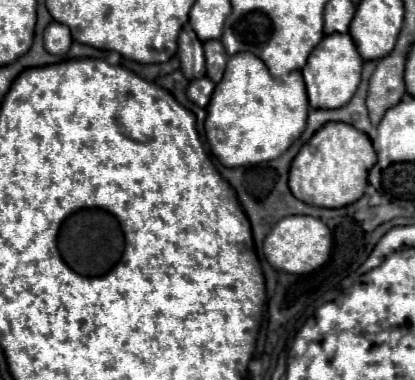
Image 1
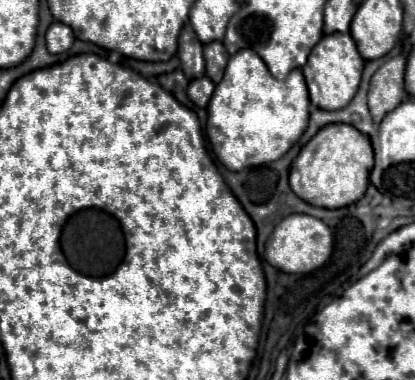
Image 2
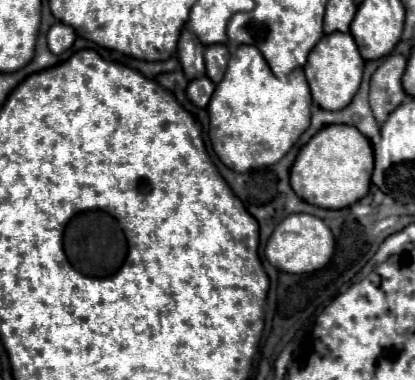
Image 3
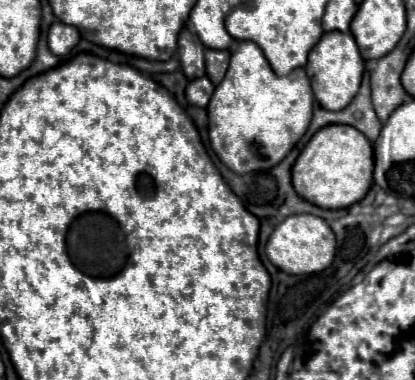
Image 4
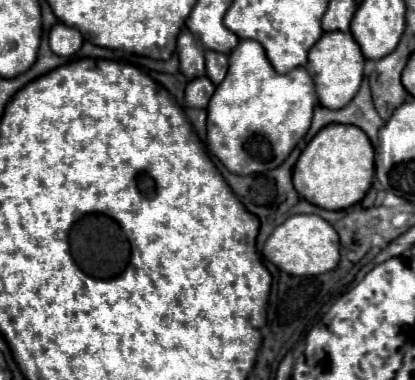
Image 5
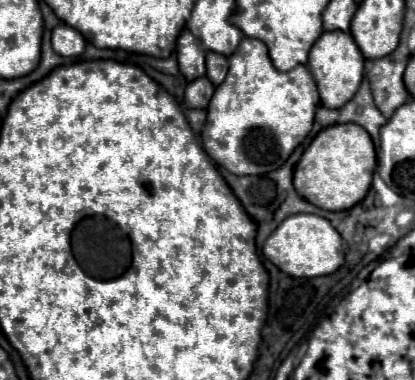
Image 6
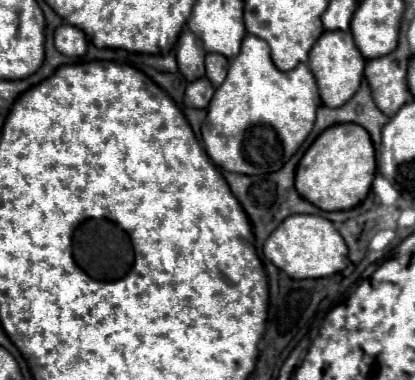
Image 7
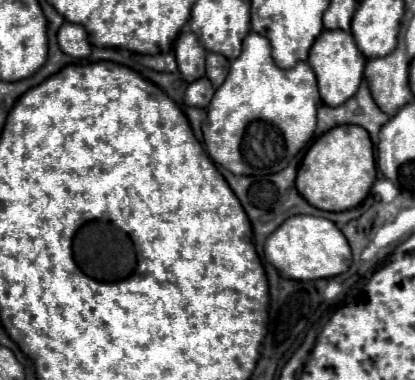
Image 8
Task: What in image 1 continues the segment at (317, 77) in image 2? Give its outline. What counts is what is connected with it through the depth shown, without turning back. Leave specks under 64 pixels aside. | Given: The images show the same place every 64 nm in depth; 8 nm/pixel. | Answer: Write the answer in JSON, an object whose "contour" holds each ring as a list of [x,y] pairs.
{"contour":[[[350,34],[326,36],[308,56],[308,64],[302,68],[306,92],[312,108],[342,108],[354,96],[362,74],[362,58]]]}

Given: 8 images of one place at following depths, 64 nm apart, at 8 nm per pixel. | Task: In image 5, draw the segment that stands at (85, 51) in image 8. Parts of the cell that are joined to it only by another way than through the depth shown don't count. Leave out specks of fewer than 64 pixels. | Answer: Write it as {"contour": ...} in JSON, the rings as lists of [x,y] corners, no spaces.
{"contour":[[[62,22],[54,24],[50,30],[50,48],[56,56],[72,56],[82,46],[80,30],[66,26]]]}

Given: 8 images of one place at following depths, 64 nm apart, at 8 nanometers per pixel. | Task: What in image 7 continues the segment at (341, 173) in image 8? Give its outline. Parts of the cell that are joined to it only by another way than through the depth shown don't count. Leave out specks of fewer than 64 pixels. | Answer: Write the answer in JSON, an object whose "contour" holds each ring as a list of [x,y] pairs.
{"contour":[[[334,124],[326,128],[306,150],[296,168],[296,190],[320,210],[350,210],[370,192],[376,172],[374,144],[358,124]]]}

